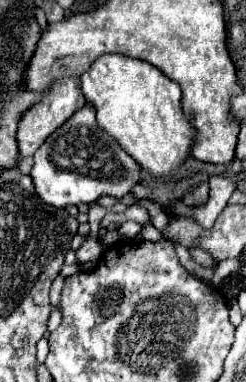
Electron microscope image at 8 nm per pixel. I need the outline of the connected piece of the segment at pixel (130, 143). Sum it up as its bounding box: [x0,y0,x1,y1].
[82,54,196,178]

